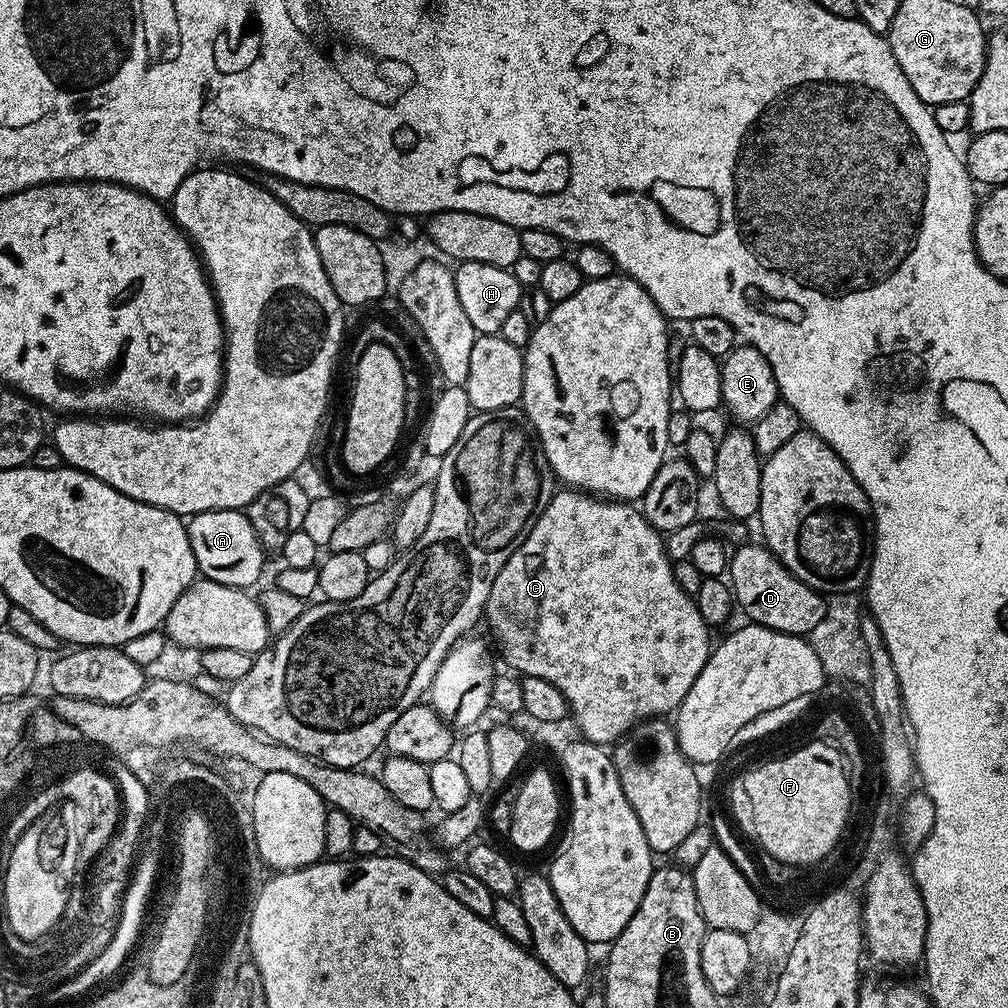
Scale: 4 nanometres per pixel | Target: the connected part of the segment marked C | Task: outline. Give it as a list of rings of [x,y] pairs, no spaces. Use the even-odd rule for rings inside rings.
[[[579,490],[560,491],[553,495],[546,510],[542,510],[526,542],[522,542],[522,546],[514,550],[506,566],[502,566],[498,578],[494,578],[494,586],[490,586],[490,598],[484,604],[484,616],[486,624],[488,620],[497,642],[500,643],[500,652],[504,655],[505,662],[510,667],[517,668],[512,670],[521,677],[533,676],[550,682],[550,686],[557,688],[566,698],[571,719],[576,719],[576,724],[580,727],[579,735],[589,740],[591,744],[612,746],[625,732],[631,732],[639,721],[664,718],[675,713],[686,698],[686,694],[690,694],[694,678],[702,674],[702,666],[706,666],[708,661],[710,625],[702,618],[702,614],[698,614],[695,599],[688,596],[686,590],[682,590],[682,586],[678,586],[672,569],[673,561],[668,559],[664,549],[664,536],[657,532],[654,526],[650,526],[650,522],[639,507],[628,502],[597,498]]]

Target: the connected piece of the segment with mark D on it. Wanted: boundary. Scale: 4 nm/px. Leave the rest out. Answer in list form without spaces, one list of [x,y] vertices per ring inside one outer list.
[[[744,544],[737,552],[731,553],[727,579],[730,581],[730,587],[735,603],[742,611],[748,615],[747,619],[754,624],[761,624],[775,632],[785,632],[791,636],[807,637],[814,630],[814,626],[818,626],[818,622],[822,622],[822,618],[826,614],[828,605],[825,597],[814,591],[810,586],[806,586],[792,571],[775,556],[767,546],[756,544]]]

